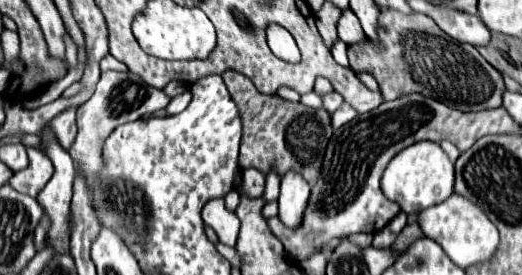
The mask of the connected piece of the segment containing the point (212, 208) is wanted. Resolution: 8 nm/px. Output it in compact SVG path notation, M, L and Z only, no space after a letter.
M211 200L203 208L203 220L207 226L215 230L219 236L219 242L234 247L240 230L240 220L235 212L227 212L223 206L223 200Z

